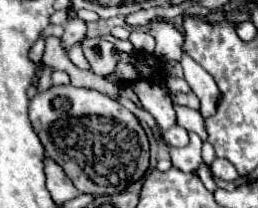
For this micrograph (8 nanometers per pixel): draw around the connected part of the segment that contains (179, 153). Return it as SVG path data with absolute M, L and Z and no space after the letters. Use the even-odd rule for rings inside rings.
M195 133L195 137L191 139L188 146L184 148L170 148L170 158L174 168L182 170L182 172L196 172L198 164L202 162L202 145L203 141Z

